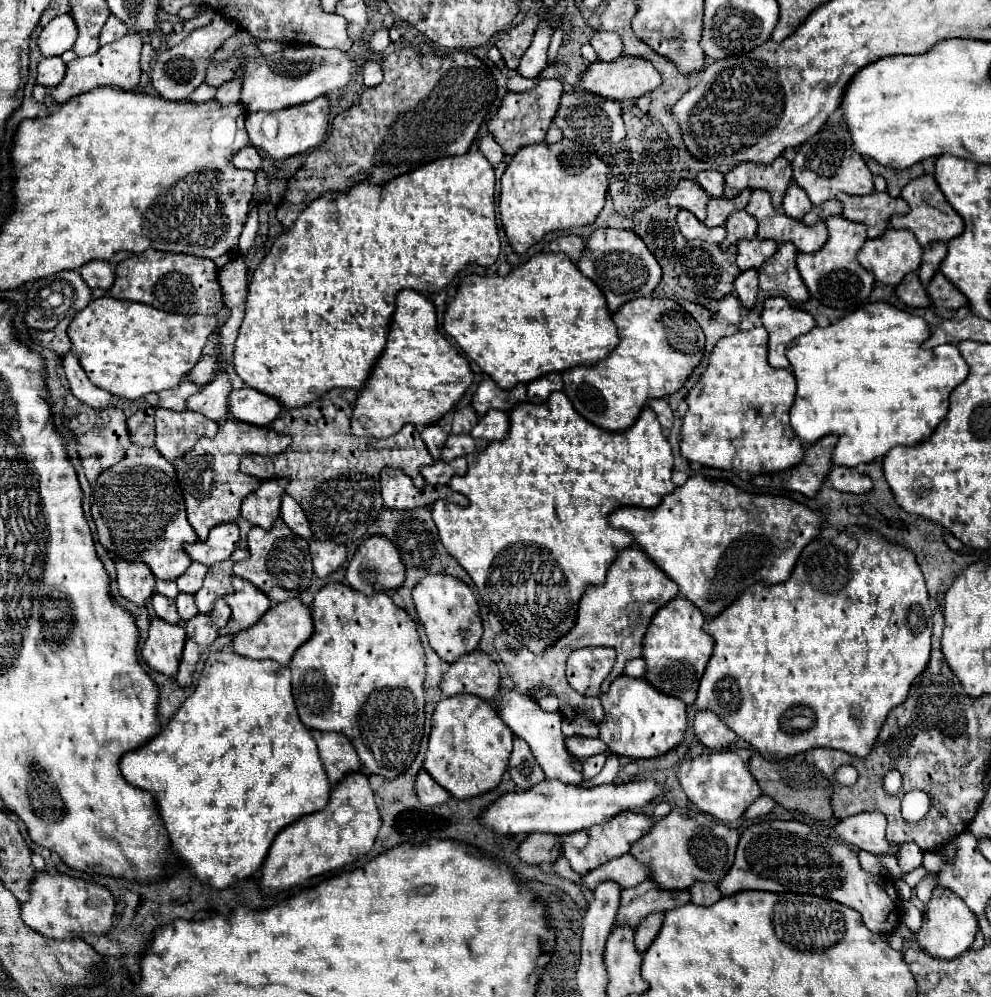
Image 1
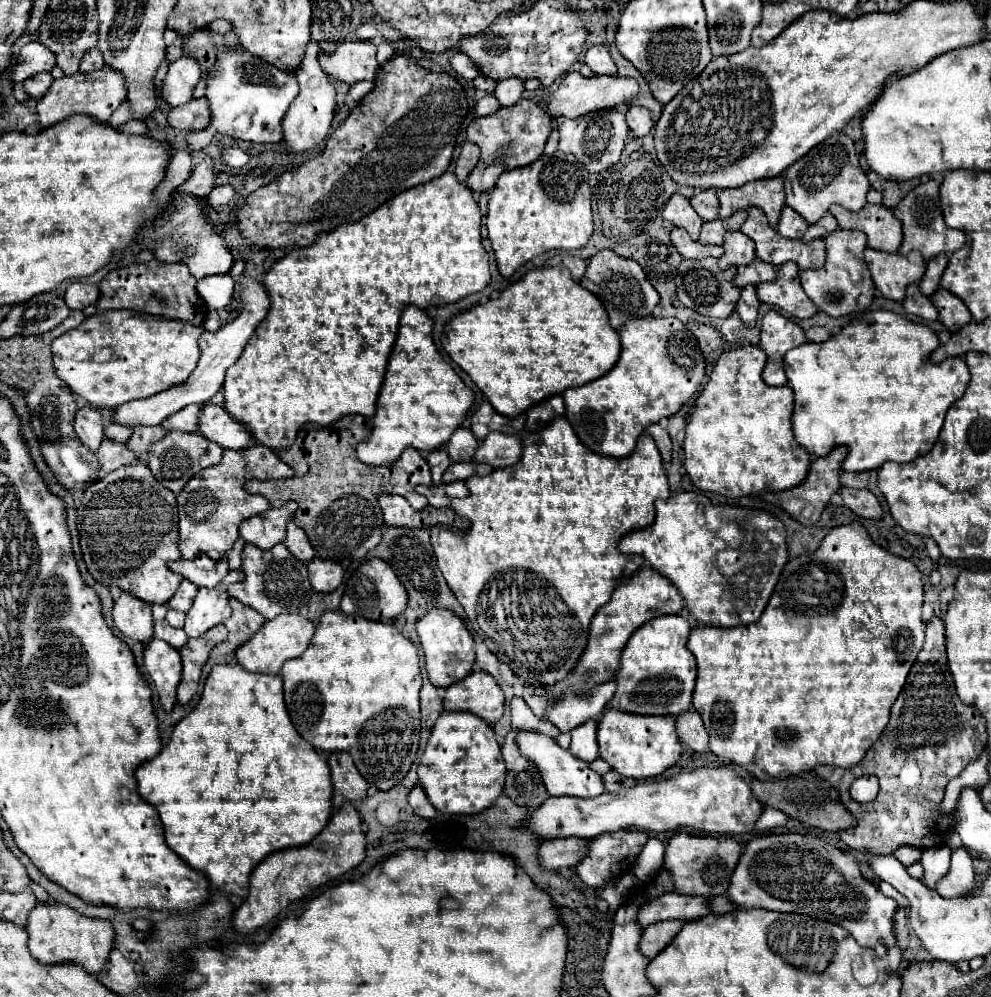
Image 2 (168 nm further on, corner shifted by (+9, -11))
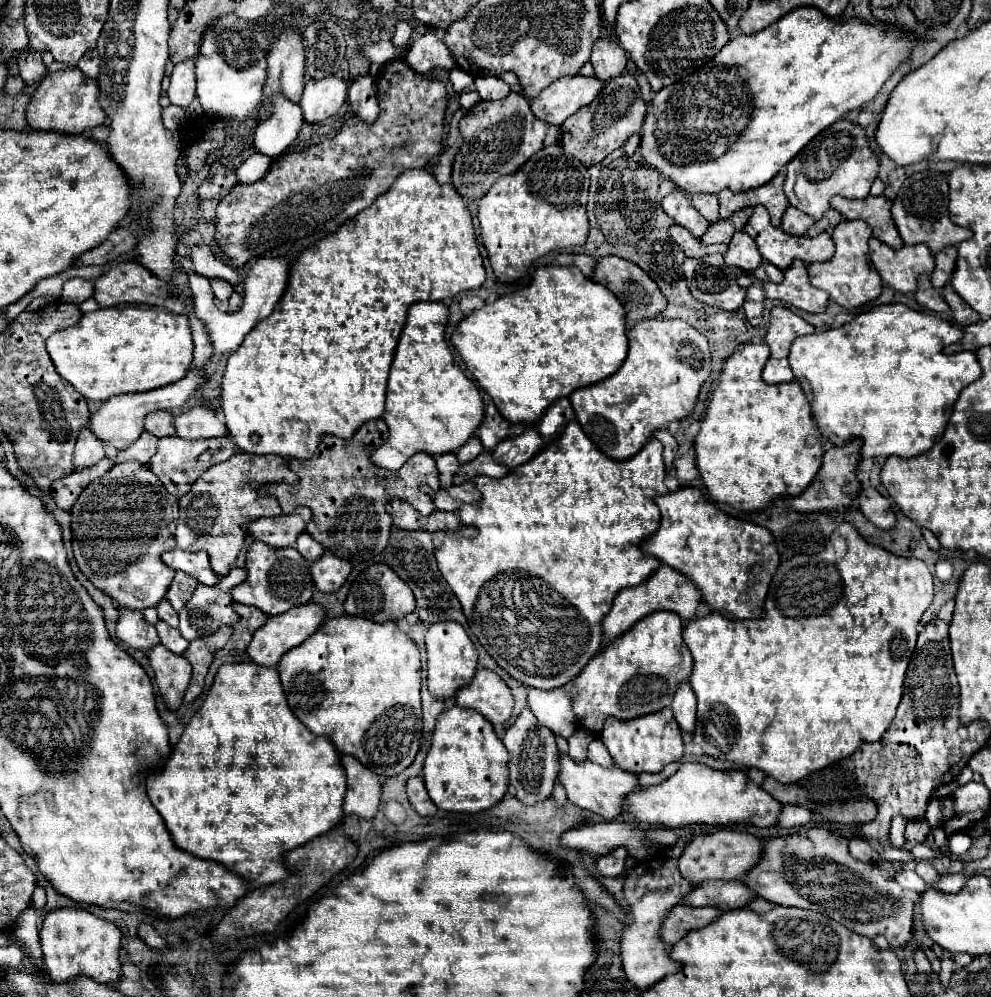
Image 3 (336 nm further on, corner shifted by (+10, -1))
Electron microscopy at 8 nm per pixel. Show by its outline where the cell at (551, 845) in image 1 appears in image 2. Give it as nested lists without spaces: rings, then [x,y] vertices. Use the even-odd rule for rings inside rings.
[[[562,837],[562,839],[548,839],[540,845],[540,863],[546,869],[560,869],[560,867],[576,867],[588,855],[590,841],[580,837]]]

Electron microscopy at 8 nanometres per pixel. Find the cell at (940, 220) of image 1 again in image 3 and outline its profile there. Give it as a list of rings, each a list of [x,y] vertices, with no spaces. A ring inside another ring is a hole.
[[[927,169],[921,173],[913,173],[899,189],[891,213],[893,221],[899,229],[899,235],[905,245],[927,245],[933,253],[941,251],[947,245],[959,245],[961,241],[971,237],[971,231],[965,227],[955,225],[949,219],[949,187],[947,187],[947,175]]]

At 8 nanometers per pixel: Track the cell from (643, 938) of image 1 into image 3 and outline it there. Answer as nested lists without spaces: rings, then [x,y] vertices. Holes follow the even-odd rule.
[[[677,905],[673,907],[661,923],[661,941],[671,949],[677,939],[687,935],[691,929],[699,929],[709,925],[721,911],[715,907],[687,907]]]

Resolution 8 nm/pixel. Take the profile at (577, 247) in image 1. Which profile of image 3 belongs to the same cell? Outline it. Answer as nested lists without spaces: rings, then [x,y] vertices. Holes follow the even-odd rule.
[[[575,255],[575,263],[573,265],[577,265],[581,269],[581,273],[585,273],[585,277],[591,277],[593,267],[595,267],[595,259],[589,257],[589,255]]]

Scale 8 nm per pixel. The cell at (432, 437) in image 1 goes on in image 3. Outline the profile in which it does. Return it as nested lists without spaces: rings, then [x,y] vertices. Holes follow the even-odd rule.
[[[445,453],[437,457],[437,469],[439,469],[439,481],[441,487],[447,489],[449,485],[453,485],[453,475],[459,469],[459,461],[455,457],[455,453]]]

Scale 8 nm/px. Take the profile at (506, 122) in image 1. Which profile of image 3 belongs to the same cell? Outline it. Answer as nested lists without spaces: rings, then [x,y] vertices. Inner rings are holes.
[[[517,91],[501,101],[479,101],[459,125],[465,143],[453,163],[453,185],[467,199],[481,199],[501,175],[517,171],[543,147],[547,133],[547,123],[533,115],[525,95]]]

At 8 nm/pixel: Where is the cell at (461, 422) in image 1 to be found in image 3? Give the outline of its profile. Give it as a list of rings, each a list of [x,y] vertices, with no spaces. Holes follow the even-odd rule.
[[[471,437],[471,439],[457,451],[457,459],[459,459],[459,463],[467,463],[467,461],[475,459],[481,451],[483,451],[481,441],[479,441],[477,437]]]

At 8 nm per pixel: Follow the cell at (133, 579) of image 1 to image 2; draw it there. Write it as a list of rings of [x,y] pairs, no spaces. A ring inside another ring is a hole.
[[[122,593],[114,603],[114,627],[122,635],[146,645],[154,637],[150,605],[130,597],[130,593]]]

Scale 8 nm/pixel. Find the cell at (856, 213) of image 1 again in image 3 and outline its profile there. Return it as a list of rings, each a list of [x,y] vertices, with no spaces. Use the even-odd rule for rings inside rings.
[[[883,195],[879,197],[867,197],[867,199],[847,199],[847,197],[833,197],[831,207],[839,211],[845,219],[863,219],[871,231],[873,237],[881,239],[893,249],[901,249],[903,241],[901,235],[891,219],[891,201]]]

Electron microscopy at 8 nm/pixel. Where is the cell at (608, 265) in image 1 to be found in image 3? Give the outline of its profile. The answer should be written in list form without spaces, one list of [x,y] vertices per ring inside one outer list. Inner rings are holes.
[[[615,255],[601,257],[595,265],[595,271],[593,271],[591,279],[605,285],[619,299],[619,303],[625,309],[627,329],[631,329],[641,319],[657,317],[667,307],[667,299],[661,295],[657,283],[645,271],[641,271],[641,267],[637,267],[635,263],[629,263],[627,259],[621,259],[621,257],[615,257]]]

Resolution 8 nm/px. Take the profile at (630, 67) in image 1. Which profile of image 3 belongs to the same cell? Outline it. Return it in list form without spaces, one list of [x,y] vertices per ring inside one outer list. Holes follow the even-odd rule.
[[[595,75],[561,77],[531,101],[531,109],[537,119],[545,123],[561,125],[577,109],[581,109],[583,105],[589,105],[599,95],[603,85],[605,81],[597,79]]]

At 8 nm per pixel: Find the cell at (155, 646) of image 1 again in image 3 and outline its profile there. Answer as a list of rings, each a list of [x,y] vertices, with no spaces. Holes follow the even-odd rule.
[[[161,643],[149,649],[149,663],[167,707],[177,709],[183,703],[183,695],[191,679],[191,663],[183,655],[173,655],[173,651]]]

